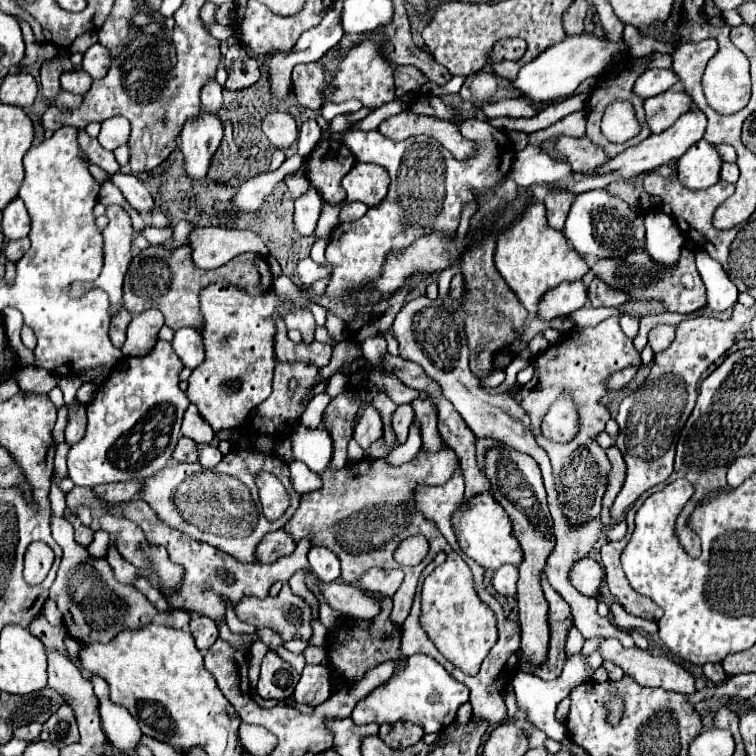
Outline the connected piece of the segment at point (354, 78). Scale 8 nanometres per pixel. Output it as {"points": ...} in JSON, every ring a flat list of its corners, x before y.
{"points":[[365,41,357,47,353,47,345,59,335,69,331,89,329,89,329,101,331,103,343,103,349,99,359,99,363,107,377,109,383,103,389,103,395,99,395,85,393,85,393,65,385,61,375,41]]}

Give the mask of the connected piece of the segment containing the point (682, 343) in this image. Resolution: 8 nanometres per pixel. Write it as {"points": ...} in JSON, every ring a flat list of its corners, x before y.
{"points":[[735,311,729,321,697,317,683,321,677,325,675,341,659,355,655,355,655,363,643,387,633,391,619,407,617,423,617,447,623,453,627,463,627,481,611,507,611,515,617,519,623,511,637,501,647,489,663,483,673,473,673,457,675,457,675,443,677,437,691,415,695,401,697,401,697,381,701,379,703,371,717,361,725,351,735,343,735,335,741,331,741,325,749,323,743,317,737,319]]}

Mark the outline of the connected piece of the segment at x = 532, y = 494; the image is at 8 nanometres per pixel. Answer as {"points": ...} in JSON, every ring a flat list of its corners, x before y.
{"points":[[505,445,491,449,489,457,485,459,485,475,491,481,491,495,503,509,509,513,513,521,513,535,521,543,523,549,523,563,519,565,519,583,517,583,517,601,519,601,519,625,521,625,521,655,533,665,541,665,547,661,547,647,549,647,549,605,543,597,541,589,541,575,545,569,545,561,555,547,553,535,553,519,547,507,547,493,541,481,541,473,537,463,515,449,507,449]]}

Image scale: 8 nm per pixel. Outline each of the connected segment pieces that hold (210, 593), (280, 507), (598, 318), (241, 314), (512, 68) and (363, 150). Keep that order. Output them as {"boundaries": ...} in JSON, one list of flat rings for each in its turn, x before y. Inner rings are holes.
{"boundaries":[[[135,499,135,501,129,501,125,505,119,505,123,509,123,517,131,519,133,523,137,523,143,531,145,531,145,537,149,539,149,543,153,545,163,545,167,547,167,551,171,553,171,559,179,565,185,567,185,579,183,579,183,587,179,593,167,597,167,601,173,605,173,607,179,607,179,609,191,609,191,611,197,611,199,615,207,615,211,617,217,625,219,625,219,637,223,641,227,641,231,647,235,649,249,649,257,635,255,633,245,633,245,635,233,635,229,631,229,627,225,625,225,605,223,601,219,599,219,595,225,595,233,605,237,601,241,601,241,597,245,595,255,595,255,597,267,597,269,595,269,589,273,583,277,581,289,581,297,571,311,571,309,567,309,561,307,561,307,553,311,549,309,541,299,541,295,551,289,555,289,557,281,557,279,561,271,563,271,565,263,565,263,563,239,563,239,561,233,561,233,557,225,557,225,553,221,553,219,549,213,549,211,545,205,545,205,543,199,543,175,529,169,529,169,525,165,525,163,521,159,521,159,517,153,513,153,509,141,501,141,499],[205,583,211,583,211,589,205,589]],[[257,473,255,483,259,489,259,501,263,505,265,517,269,517,269,519,281,517,285,513,285,509,289,507,289,495,283,489,281,481,269,473]],[[587,305,585,309,579,309,577,313,571,313,569,317,575,319,577,327,593,327,593,325,601,323,605,317,611,317,613,313,621,315,619,309,607,309,607,307,599,307,599,309,595,309,595,307,589,307,589,305]],[[217,281,203,287,201,293,201,315,203,315,203,347,205,361,201,367,193,369,189,377,187,397,197,405,203,419,215,429,235,429,247,415,271,395,271,381,275,369,275,319,283,319,289,311,305,309,293,305,291,309,279,307,279,303,289,301,285,295,277,293,275,287,251,297,229,281]],[[493,63,491,71,499,77,505,77,511,81,511,77,517,77,517,71,523,67,525,63]],[[479,119,463,120,458,127,469,141,475,143,475,159,457,161,431,137,393,141,379,131,361,131,353,127,345,131,343,141,353,151,355,159,385,167,391,175,391,185,385,201,377,209,369,209,361,219,337,225,333,229,325,251,327,261,333,265,333,277,327,287,331,297,341,297,351,287,379,277,381,265,389,251,411,245,415,237,423,237,431,231,447,231,453,235,459,227,461,207,475,199,471,189,495,187,507,177,515,159,515,151,507,133]]]}

